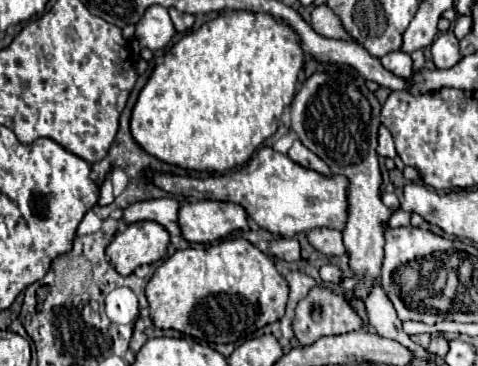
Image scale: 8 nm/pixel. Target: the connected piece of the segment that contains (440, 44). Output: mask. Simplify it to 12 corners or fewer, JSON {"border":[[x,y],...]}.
{"border":[[452,31],[432,43],[438,69],[454,67],[462,59]]}

